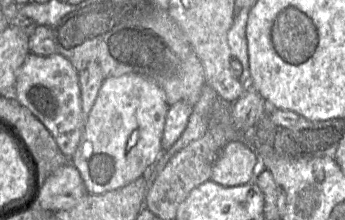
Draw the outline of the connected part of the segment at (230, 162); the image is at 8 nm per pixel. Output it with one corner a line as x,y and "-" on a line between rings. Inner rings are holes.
241,141
227,143
212,168
211,180
223,186
252,182
259,157
256,151

